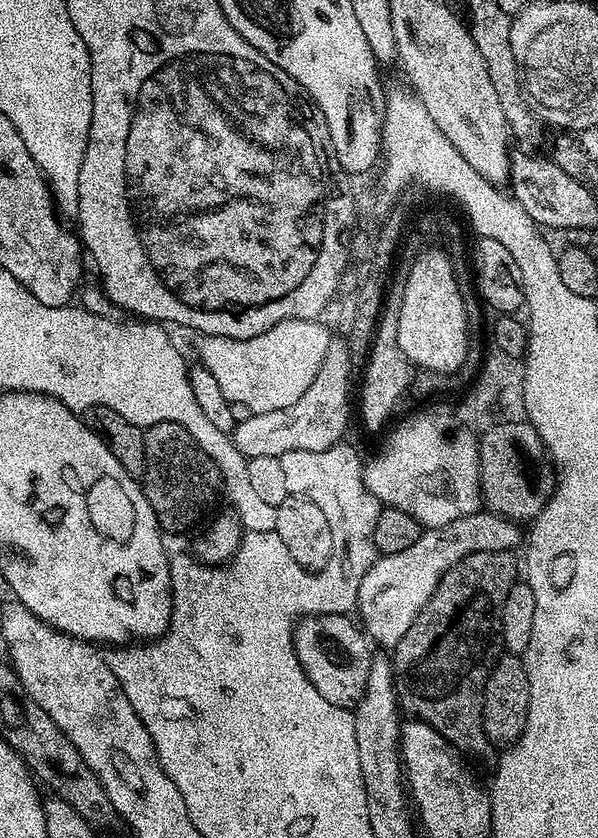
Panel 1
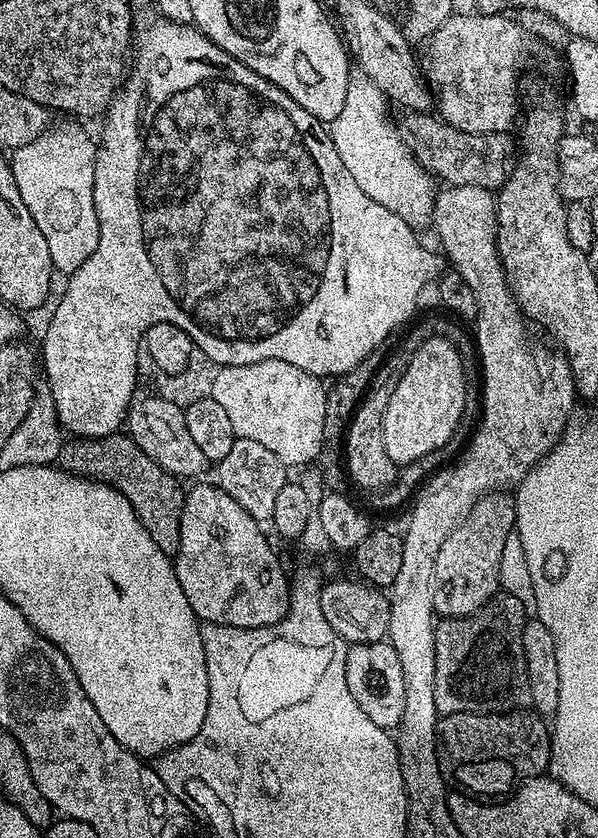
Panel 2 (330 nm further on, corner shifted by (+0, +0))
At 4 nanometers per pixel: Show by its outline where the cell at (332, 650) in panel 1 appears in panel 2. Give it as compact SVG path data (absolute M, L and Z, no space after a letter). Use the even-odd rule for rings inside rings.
M379 640L373 644L354 644L346 654L346 686L350 686L350 694L354 694L354 702L362 706L362 714L374 722L374 726L392 730L399 725L402 710L406 710L406 678L402 678L402 662L398 662L398 652L394 646Z

